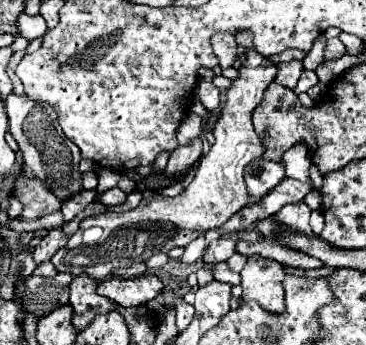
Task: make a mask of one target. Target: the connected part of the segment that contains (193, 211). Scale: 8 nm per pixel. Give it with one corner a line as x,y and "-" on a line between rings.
255,49
247,51
247,61
241,65
239,69
239,77
233,81
231,89
227,91
227,101
225,107
221,111
221,117
213,129
215,135
215,143
211,147
211,151
201,157
199,161
199,169
193,177
193,181
185,187
185,191
177,197
163,197
163,195
151,195
147,199
141,199
137,209
125,211
125,213
103,213
99,217
87,217
81,221
79,231
69,237
67,247
63,251
57,251
55,257
51,259
51,263
63,271
63,267
71,273
71,275
81,275
87,273
93,279
105,281
111,279
113,271
119,267
131,267
135,263
145,263
151,255
163,251
169,253
175,247
185,247
187,243
191,243
193,239
197,239
199,235
203,235
209,229
217,229
221,227
233,213
237,213
241,207
247,205
247,189
243,183
243,167
261,157
263,155
263,145
261,139
255,135
253,131
253,123
251,123
251,111
255,109
255,105
259,105
259,99
263,95
263,91
267,89
267,85
275,79
277,75
277,65
273,61
269,61
269,57
259,55

